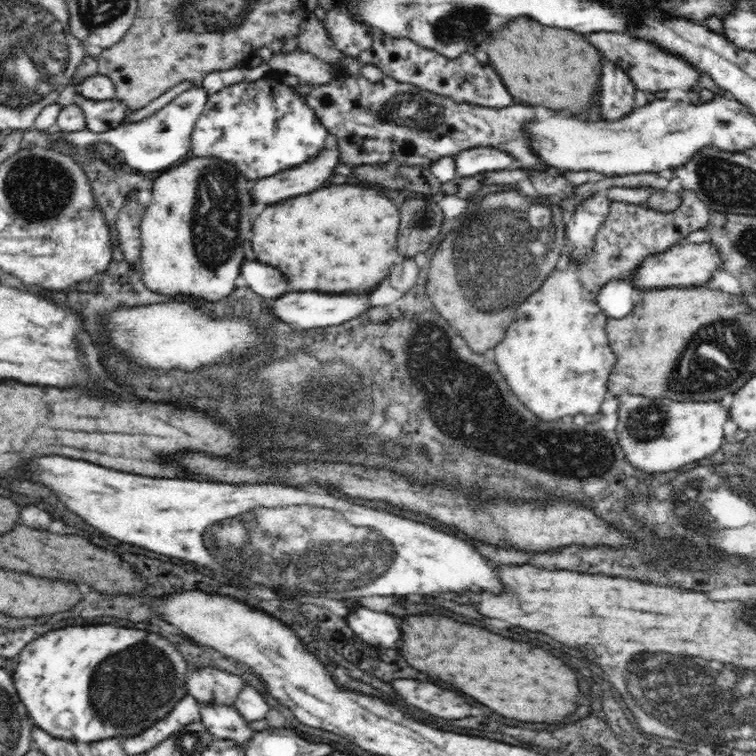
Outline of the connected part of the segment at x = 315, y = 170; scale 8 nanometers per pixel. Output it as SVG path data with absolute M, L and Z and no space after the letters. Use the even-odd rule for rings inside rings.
M330 137L328 144L318 152L318 156L314 156L314 158L298 166L284 169L274 176L256 180L254 186L252 186L252 192L250 192L252 200L254 200L254 204L276 204L280 200L312 192L312 190L316 190L316 188L320 188L324 184L330 184L328 183L330 182L330 178L333 178L335 175L333 169L339 162L341 162L341 158L339 158L339 146L337 146L336 140Z

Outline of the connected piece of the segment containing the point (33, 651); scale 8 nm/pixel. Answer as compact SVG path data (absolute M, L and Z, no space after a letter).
M104 624L52 630L32 640L18 662L14 686L36 726L74 742L141 734L188 694L184 687L189 668L176 646L134 628Z

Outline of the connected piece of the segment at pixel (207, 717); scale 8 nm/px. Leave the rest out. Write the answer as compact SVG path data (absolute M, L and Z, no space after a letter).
M199 704L200 720L203 726L218 739L228 739L238 742L244 747L246 742L255 735L244 717L233 706L221 704Z

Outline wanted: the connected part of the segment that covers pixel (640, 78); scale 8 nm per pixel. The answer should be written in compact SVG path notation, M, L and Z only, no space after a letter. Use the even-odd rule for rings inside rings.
M591 32L588 40L592 46L601 51L605 59L619 66L633 80L633 84L638 90L657 95L663 95L664 92L674 89L681 89L689 93L689 89L696 86L698 78L702 75L702 72L683 58L632 34Z

